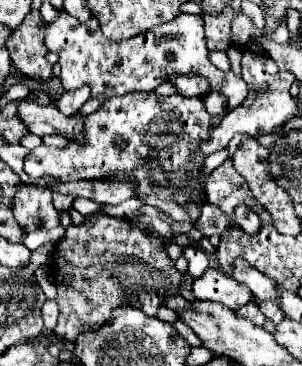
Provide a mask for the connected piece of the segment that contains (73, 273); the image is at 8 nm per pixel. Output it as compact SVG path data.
M101 213L87 215L85 223L79 227L69 227L65 237L57 243L53 253L55 265L55 281L57 281L57 305L59 305L59 321L55 335L67 341L75 341L81 333L99 329L109 317L111 311L129 305L141 309L145 315L157 315L157 309L163 303L165 295L177 295L179 283L183 281L183 273L175 269L171 259L165 253L165 245L161 239L147 237L141 229L133 227L127 219L113 219Z

